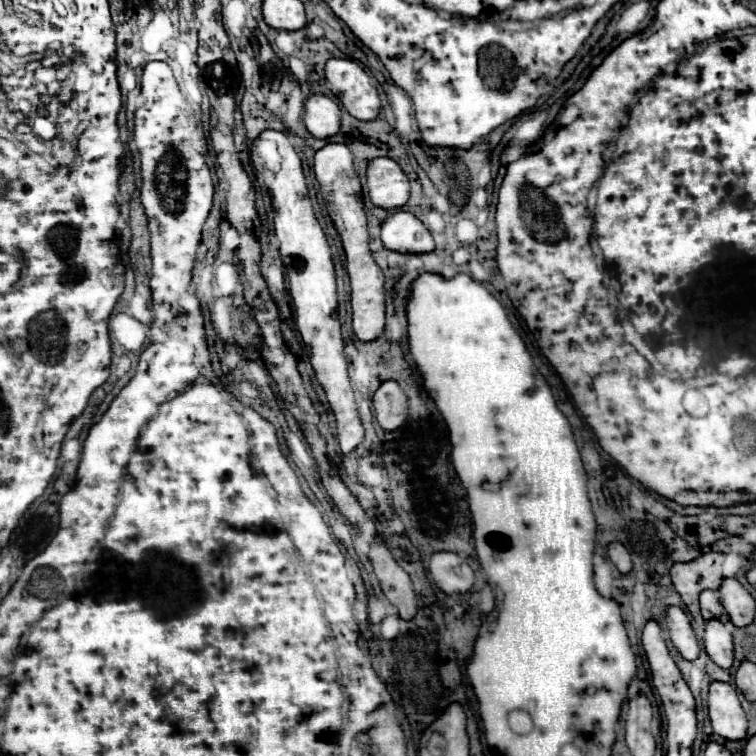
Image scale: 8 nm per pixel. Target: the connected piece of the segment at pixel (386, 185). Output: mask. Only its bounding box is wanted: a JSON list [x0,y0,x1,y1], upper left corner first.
[367,157,409,209]

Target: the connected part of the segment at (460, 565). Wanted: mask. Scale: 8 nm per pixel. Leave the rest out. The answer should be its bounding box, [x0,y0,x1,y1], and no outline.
[429,551,475,595]

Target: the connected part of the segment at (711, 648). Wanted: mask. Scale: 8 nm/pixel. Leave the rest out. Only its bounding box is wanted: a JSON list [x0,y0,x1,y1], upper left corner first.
[703,619,733,669]

